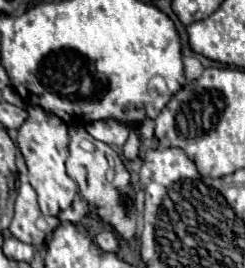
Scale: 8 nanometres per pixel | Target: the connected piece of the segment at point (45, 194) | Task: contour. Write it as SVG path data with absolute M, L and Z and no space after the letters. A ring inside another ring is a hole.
M27 107L29 117L25 119L25 123L19 129L19 137L17 137L17 145L25 157L27 163L27 177L31 187L37 193L39 199L39 207L43 211L43 215L59 215L63 209L67 209L73 201L73 197L77 195L77 183L65 173L65 159L67 159L67 143L69 143L69 135L67 135L67 125L43 111L41 107Z

